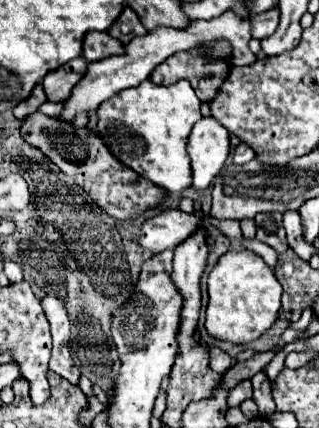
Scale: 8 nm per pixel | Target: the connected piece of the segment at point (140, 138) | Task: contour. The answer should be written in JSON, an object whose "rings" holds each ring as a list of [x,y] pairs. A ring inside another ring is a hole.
{"rings":[[[146,79],[138,87],[124,89],[104,101],[96,115],[96,131],[120,163],[170,193],[180,193],[190,187],[190,157],[186,153],[186,139],[202,115],[200,99],[194,95],[194,89],[186,83],[186,79],[168,87]]]}

